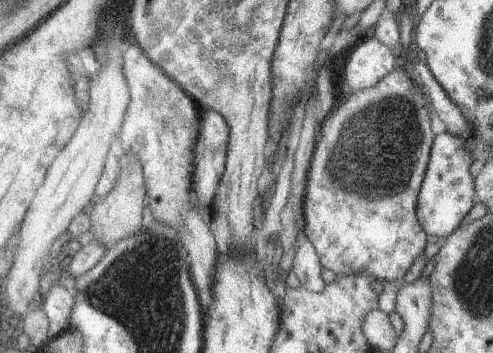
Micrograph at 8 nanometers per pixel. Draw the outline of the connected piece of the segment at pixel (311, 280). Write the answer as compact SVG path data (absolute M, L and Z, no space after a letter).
M302 230L296 240L296 249L292 271L303 288L311 293L320 293L326 285L321 277L323 266L320 258L316 255L314 246Z

